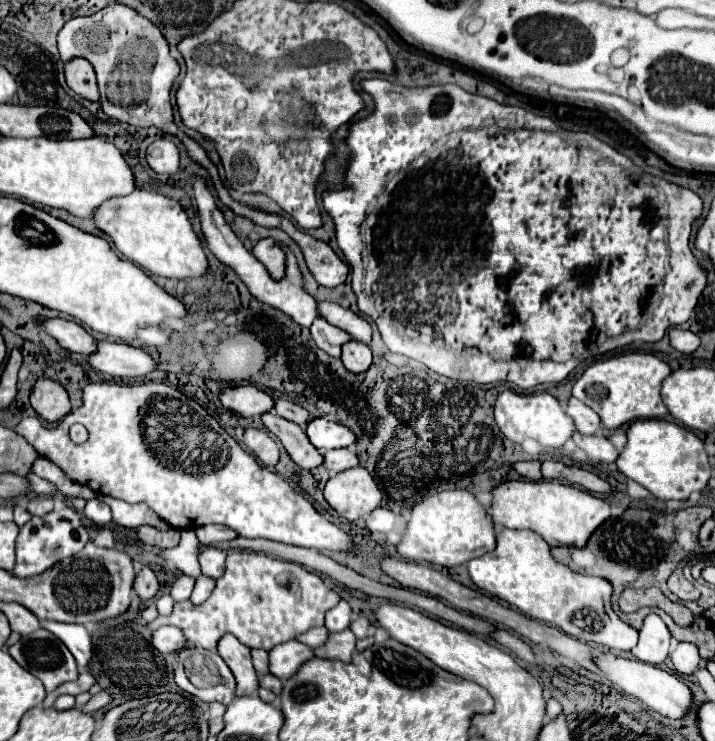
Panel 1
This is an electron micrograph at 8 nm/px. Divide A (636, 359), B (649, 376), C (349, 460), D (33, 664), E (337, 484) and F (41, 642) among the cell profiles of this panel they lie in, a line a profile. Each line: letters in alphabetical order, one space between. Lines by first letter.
A B
C
D F
E

